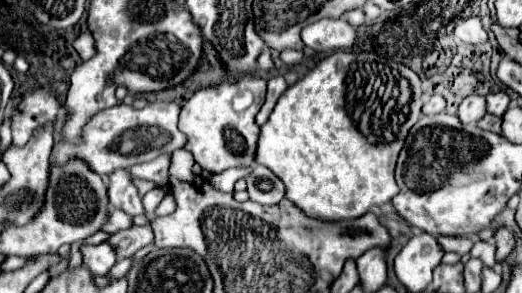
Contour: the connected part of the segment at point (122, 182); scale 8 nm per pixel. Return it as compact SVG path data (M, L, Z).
M116 170L114 174L110 174L108 198L110 198L110 204L114 208L120 208L130 216L146 214L142 200L138 196L138 190L134 190L134 184L132 184L128 170Z

